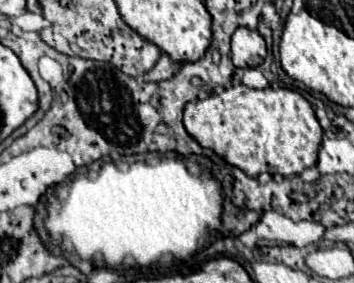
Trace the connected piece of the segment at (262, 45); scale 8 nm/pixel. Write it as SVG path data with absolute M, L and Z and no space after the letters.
M238 26L232 34L232 62L238 68L256 68L266 58L266 42L258 30Z

